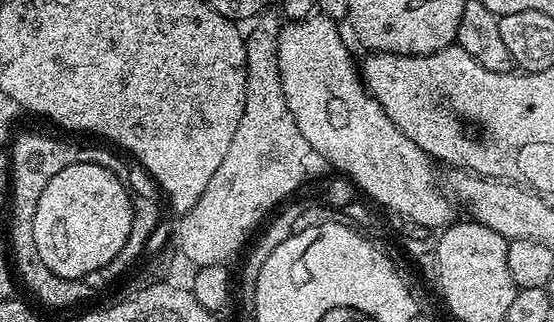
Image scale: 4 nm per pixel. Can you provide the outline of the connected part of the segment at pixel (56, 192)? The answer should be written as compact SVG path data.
M90 162L71 164L67 168L63 168L63 172L51 176L51 184L47 184L47 188L43 188L43 196L39 196L39 204L35 208L35 248L39 248L39 256L42 258L43 264L47 264L47 268L51 268L51 272L55 272L55 276L85 280L88 279L91 272L103 268L103 264L111 264L111 260L115 260L115 256L119 256L123 244L127 244L127 236L131 236L131 224L133 223L133 198L121 181L122 179L118 175L112 174L107 168Z

